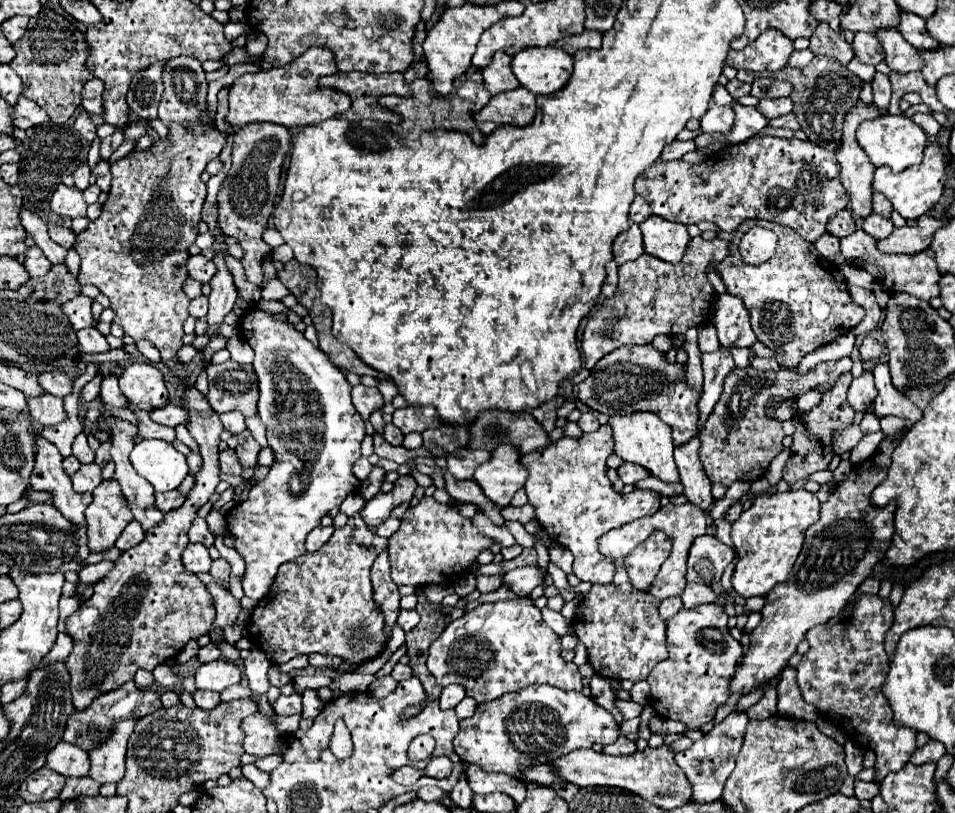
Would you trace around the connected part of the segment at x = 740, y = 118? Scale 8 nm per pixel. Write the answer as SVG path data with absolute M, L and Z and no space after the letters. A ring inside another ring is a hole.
M733 101L735 105L735 123L731 127L731 131L727 135L705 135L705 137L695 137L695 143L699 149L703 149L709 143L741 143L747 141L749 137L757 135L763 127L767 127L767 119L755 109L755 107L747 107L741 105L737 101Z

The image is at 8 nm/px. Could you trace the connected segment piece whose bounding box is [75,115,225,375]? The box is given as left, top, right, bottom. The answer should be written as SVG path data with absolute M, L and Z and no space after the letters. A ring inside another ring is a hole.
M209 115L203 117L203 123L203 135L193 135L181 125L171 125L167 141L159 141L145 151L129 153L121 161L113 163L113 181L103 211L75 241L75 249L81 255L79 283L97 285L99 291L111 301L111 309L115 311L113 323L121 325L125 335L133 339L149 339L159 349L161 361L177 375L185 373L185 365L177 361L175 353L183 347L183 323L189 317L189 297L183 293L181 285L187 279L185 263L189 259L189 247L197 237L197 223L201 219L201 209L207 195L201 173L225 145L225 135L211 129Z

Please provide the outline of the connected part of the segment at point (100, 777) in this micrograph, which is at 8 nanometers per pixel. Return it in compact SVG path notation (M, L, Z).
M119 721L115 725L115 733L105 741L105 745L99 745L99 749L91 749L91 769L89 775L97 783L117 783L125 773L125 751L127 741L133 733L137 721Z

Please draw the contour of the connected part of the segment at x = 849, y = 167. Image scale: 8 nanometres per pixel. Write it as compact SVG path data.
M857 101L855 103L855 109L851 109L851 113L847 113L845 121L843 121L843 141L839 145L839 149L835 151L835 157L841 165L841 183L843 187L847 189L849 197L851 197L851 211L859 217L867 217L871 213L871 195L873 195L873 187L871 187L871 181L873 181L873 171L875 171L875 165L871 165L871 161L867 161L867 153L863 153L861 145L857 145L857 139L855 139L855 131L857 127L865 121L865 119L875 119L879 117L879 109L875 103L869 103L865 105L863 101Z

